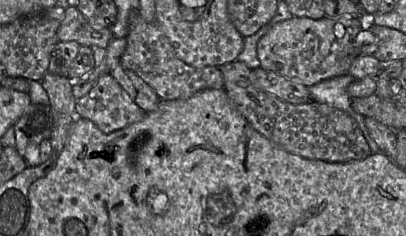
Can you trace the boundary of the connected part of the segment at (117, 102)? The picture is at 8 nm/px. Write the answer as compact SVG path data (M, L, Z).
M110 74L99 77L92 89L76 101L76 112L80 118L92 121L103 133L110 134L141 121L146 112L138 107Z

